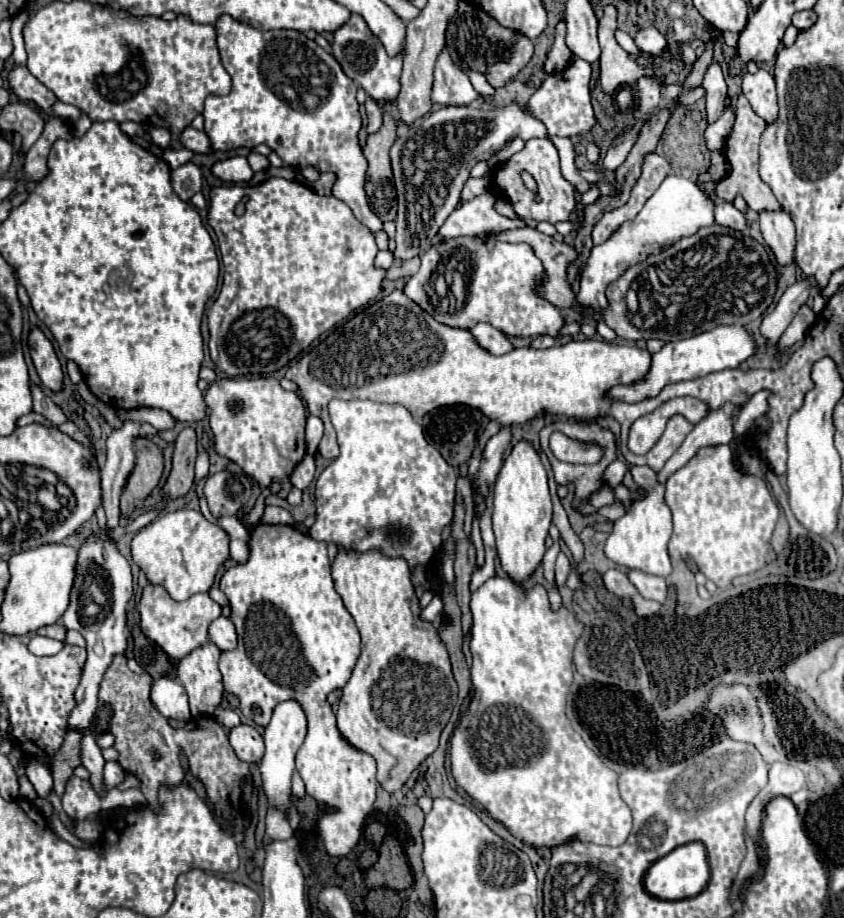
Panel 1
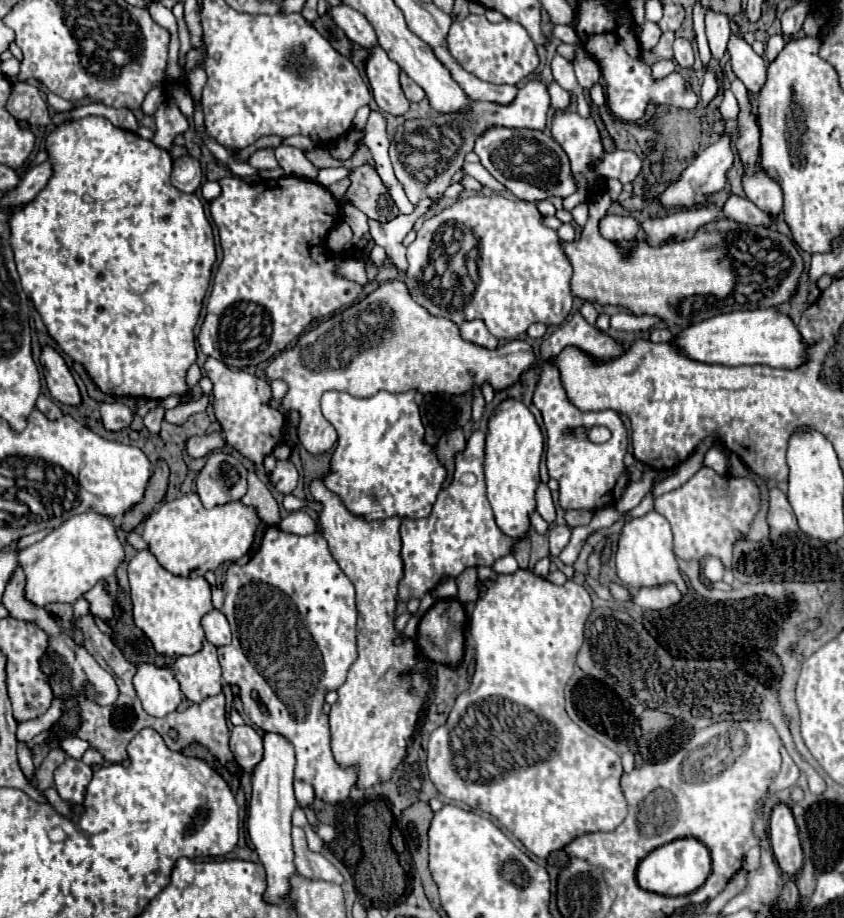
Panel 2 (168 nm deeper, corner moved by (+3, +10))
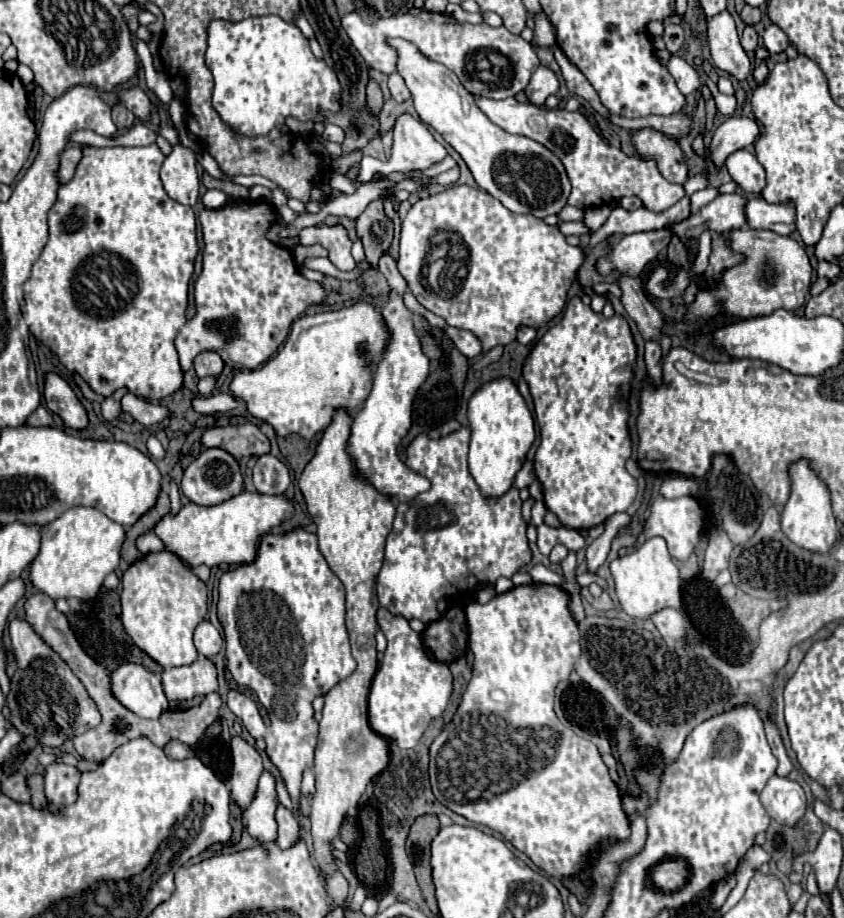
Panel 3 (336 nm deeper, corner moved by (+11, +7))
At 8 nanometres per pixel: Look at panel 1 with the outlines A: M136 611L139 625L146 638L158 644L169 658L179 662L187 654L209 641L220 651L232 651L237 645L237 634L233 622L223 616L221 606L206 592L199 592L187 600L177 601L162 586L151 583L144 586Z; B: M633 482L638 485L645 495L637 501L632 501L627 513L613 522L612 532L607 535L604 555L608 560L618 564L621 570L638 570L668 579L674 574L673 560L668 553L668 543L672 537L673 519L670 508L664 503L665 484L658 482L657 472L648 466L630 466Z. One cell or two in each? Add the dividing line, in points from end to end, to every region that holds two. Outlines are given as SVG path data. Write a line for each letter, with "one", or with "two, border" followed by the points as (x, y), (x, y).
A: two, border (221, 615), (216, 617), (207, 627), (209, 640)
B: one

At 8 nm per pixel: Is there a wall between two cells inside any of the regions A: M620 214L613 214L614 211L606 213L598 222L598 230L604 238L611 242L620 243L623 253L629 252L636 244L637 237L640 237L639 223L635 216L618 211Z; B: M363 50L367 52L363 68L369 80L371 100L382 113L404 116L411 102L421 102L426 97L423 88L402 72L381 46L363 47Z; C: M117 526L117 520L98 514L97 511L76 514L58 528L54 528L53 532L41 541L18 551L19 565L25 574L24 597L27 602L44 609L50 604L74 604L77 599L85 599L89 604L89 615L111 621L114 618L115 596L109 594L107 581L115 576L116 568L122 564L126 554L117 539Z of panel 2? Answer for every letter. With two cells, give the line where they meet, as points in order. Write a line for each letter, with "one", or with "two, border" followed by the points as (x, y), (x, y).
A: one
B: two, border (402, 72), (399, 75), (400, 88), (409, 103)
C: two, border (106, 581), (104, 579), (99, 580), (85, 591), (80, 598)

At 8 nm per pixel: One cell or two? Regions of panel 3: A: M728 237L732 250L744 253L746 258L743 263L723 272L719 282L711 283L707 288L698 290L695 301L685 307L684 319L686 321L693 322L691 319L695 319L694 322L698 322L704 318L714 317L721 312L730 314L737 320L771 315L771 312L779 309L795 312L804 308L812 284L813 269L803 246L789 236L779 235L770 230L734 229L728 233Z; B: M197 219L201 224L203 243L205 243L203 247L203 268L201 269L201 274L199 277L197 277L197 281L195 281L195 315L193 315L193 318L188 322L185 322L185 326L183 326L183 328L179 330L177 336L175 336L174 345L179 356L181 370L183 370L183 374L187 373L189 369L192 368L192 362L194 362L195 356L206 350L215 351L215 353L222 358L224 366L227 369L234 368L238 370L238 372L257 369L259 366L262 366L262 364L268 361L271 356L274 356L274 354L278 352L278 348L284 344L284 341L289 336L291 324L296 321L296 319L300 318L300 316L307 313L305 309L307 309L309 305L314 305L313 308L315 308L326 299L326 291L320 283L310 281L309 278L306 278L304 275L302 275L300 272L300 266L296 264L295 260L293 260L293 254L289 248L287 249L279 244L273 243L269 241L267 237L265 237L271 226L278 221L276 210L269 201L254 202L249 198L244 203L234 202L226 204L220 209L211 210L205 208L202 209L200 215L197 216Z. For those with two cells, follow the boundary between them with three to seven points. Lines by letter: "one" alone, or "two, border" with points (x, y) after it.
A: one
B: one

